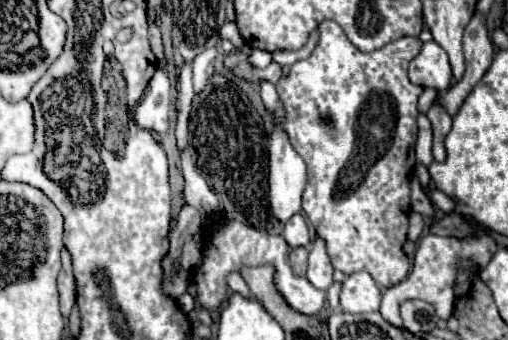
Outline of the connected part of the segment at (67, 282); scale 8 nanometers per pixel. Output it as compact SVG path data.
M62 248L62 270L58 276L58 290L60 290L60 310L62 316L68 318L74 302L76 302L76 280L72 274L72 260L70 260L70 252L66 248Z

